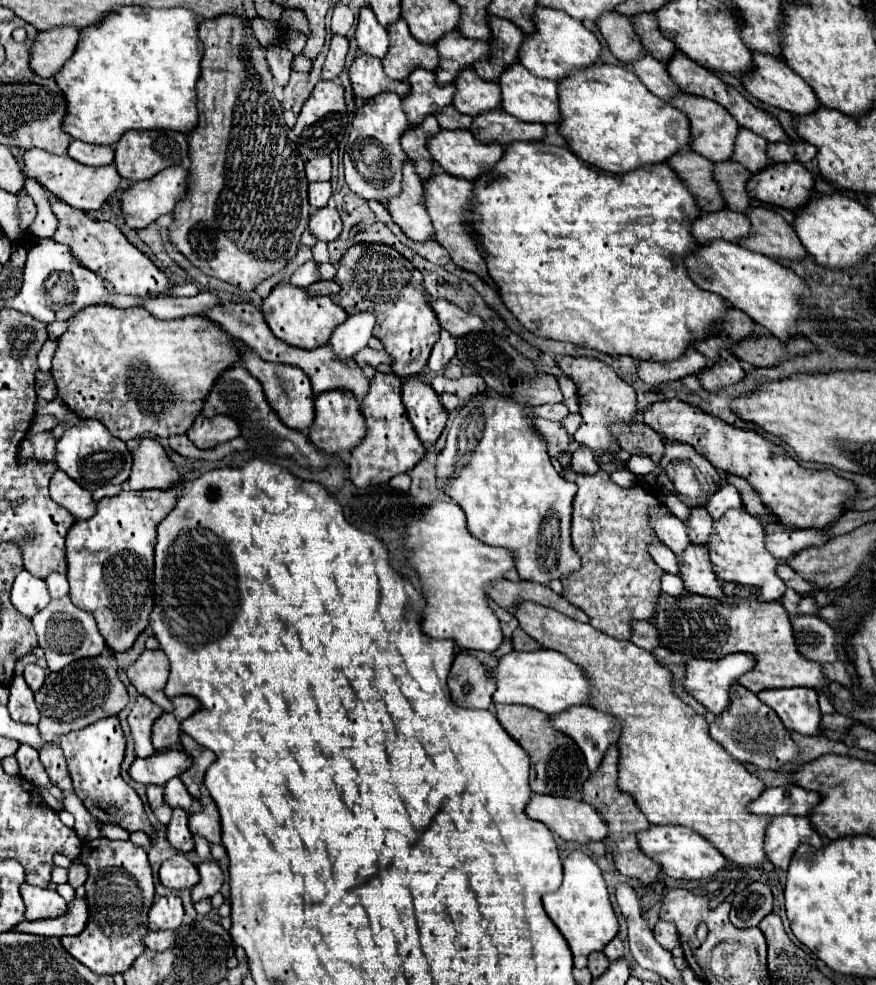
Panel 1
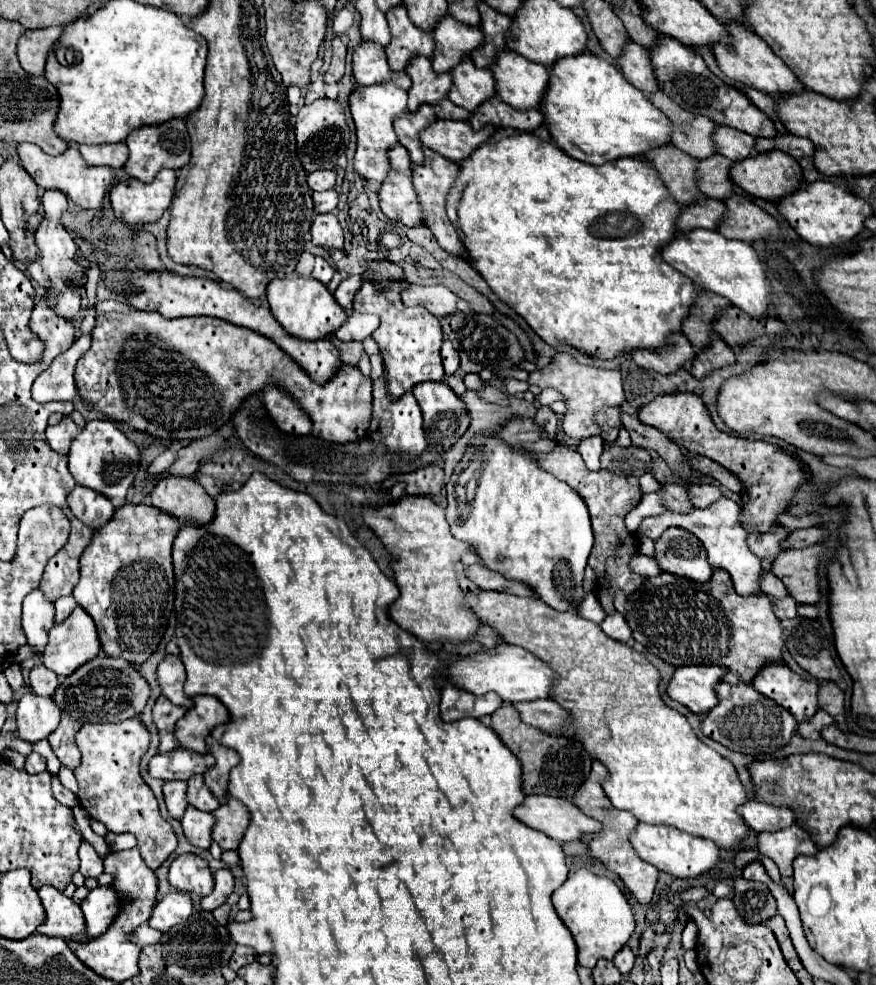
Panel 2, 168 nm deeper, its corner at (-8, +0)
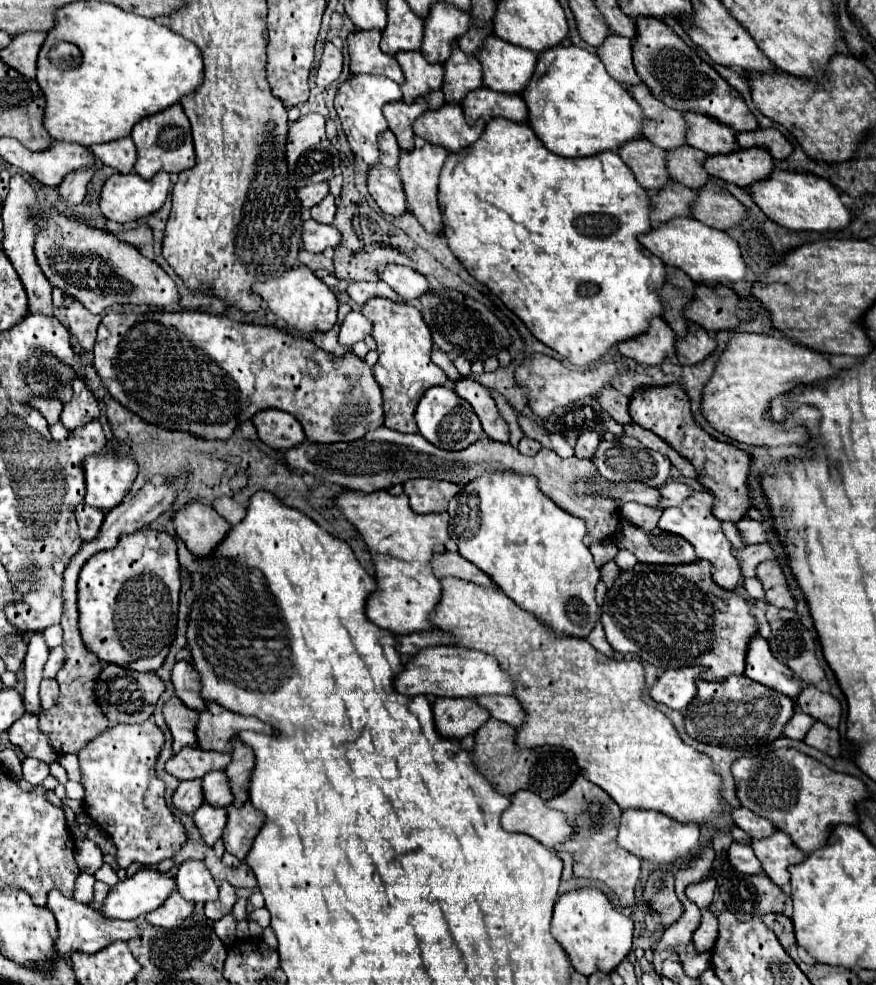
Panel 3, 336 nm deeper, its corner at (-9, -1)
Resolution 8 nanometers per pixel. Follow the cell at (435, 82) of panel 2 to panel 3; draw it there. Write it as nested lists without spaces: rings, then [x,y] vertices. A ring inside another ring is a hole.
[[[400,52],[400,54],[396,54],[396,60],[406,78],[406,82],[400,86],[406,104],[412,104],[416,98],[442,88],[442,84],[444,84],[442,82],[444,80],[442,64],[426,62],[422,52]]]

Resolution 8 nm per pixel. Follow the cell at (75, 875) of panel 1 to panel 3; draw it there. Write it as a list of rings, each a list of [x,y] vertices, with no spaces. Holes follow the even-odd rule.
[[[84,840],[84,842],[76,842],[76,864],[80,868],[80,872],[86,872],[86,874],[94,874],[96,870],[102,868],[102,852],[100,848],[90,842],[90,840]]]

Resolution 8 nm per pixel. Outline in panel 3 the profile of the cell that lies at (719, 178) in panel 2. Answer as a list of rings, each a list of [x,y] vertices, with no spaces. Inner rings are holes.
[[[692,146],[674,148],[668,152],[668,172],[676,182],[680,182],[692,190],[700,190],[710,180],[708,172],[704,170],[706,158],[708,158],[708,154],[692,148]]]

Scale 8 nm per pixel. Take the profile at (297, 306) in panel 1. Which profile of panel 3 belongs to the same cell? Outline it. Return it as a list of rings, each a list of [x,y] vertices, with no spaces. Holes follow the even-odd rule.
[[[294,268],[282,274],[280,278],[272,278],[266,282],[256,282],[252,286],[256,294],[262,296],[262,300],[268,304],[268,310],[284,320],[290,328],[296,328],[300,332],[326,332],[336,324],[336,310],[338,300],[334,292],[318,278],[310,268]]]

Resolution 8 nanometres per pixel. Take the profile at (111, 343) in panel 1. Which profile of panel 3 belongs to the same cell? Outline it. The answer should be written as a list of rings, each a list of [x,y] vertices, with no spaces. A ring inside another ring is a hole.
[[[194,310],[120,314],[108,312],[94,344],[94,368],[102,386],[126,410],[138,414],[144,422],[188,432],[206,440],[226,440],[236,426],[250,420],[258,410],[280,408],[290,412],[306,432],[310,442],[350,442],[362,438],[368,430],[384,424],[382,392],[370,366],[356,354],[344,358],[316,348],[302,338],[298,330],[284,332],[270,326],[240,324],[228,316]]]

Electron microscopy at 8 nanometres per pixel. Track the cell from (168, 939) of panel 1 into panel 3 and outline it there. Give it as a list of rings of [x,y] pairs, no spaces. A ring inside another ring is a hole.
[[[50,890],[48,894],[48,904],[46,908],[56,916],[58,922],[58,938],[56,938],[56,950],[64,956],[70,956],[70,952],[78,950],[78,952],[86,952],[86,954],[96,954],[98,950],[106,948],[108,944],[116,942],[116,940],[132,940],[140,936],[140,924],[136,920],[132,922],[124,922],[124,920],[108,920],[102,914],[98,914],[96,910],[92,910],[86,904],[76,902],[74,898],[66,898],[64,894],[60,894],[58,890]]]

